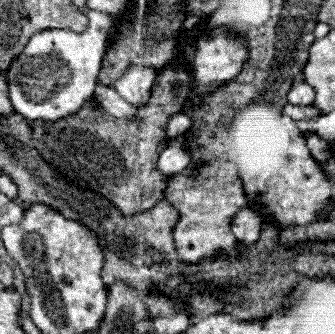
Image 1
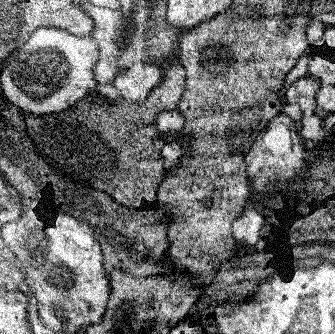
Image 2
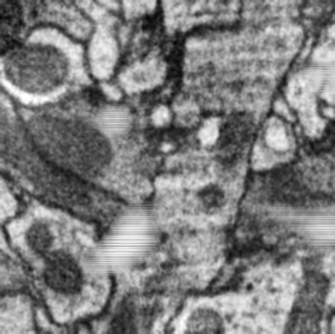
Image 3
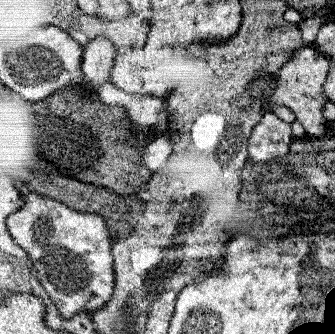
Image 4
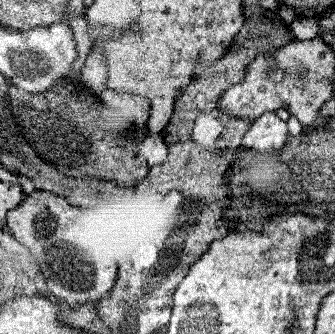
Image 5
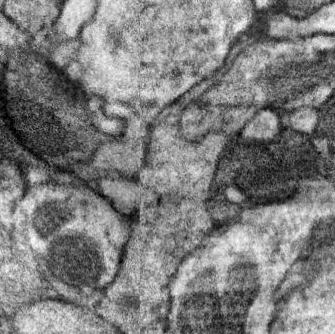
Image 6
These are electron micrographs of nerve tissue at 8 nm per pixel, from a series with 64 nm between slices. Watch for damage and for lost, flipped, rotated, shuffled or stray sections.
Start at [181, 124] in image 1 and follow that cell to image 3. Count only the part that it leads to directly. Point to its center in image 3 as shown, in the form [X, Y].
[160, 114]

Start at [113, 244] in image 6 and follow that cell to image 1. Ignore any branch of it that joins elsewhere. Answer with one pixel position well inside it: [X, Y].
[62, 260]

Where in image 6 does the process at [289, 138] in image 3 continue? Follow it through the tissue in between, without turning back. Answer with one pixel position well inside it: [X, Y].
[265, 125]

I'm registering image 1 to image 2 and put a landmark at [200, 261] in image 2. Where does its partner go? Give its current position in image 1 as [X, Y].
[200, 261]

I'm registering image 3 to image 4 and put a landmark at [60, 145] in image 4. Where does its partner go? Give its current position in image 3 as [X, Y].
[60, 145]

